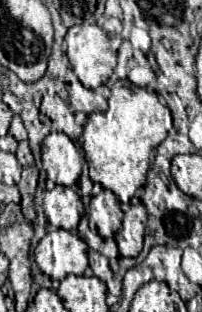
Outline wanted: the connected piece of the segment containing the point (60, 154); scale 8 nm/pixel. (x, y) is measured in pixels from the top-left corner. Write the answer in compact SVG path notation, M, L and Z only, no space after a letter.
M52 133L42 145L42 167L50 181L64 187L76 187L84 157L64 133Z

